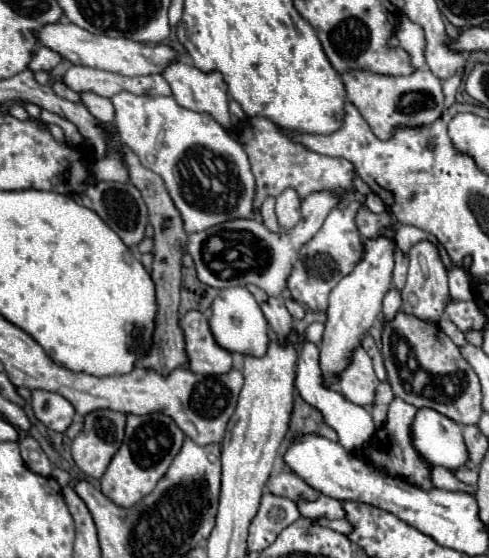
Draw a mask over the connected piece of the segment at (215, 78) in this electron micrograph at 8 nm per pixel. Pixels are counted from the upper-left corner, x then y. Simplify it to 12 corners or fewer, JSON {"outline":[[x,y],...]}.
{"outline":[[173,61],[163,73],[175,101],[225,129],[227,87],[219,73]]}

